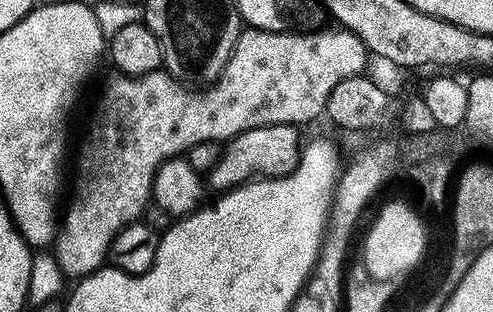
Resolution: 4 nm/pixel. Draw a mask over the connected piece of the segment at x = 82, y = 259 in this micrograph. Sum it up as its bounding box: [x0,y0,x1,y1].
[52,27,368,281]

